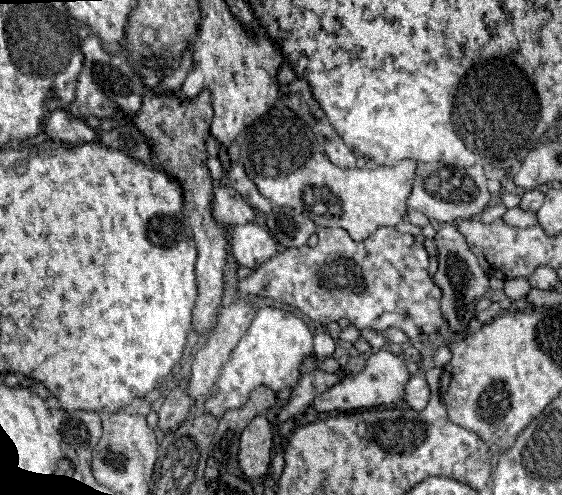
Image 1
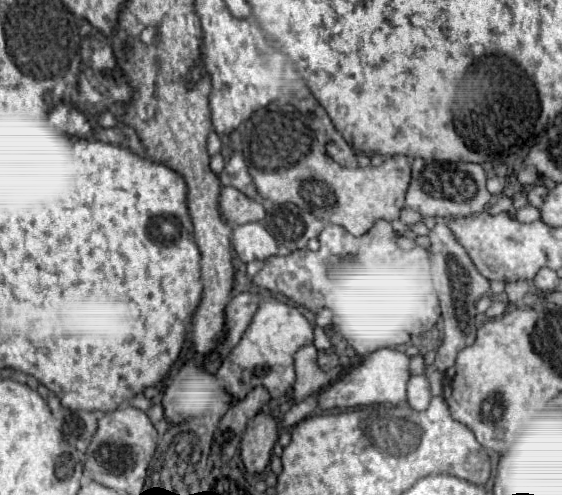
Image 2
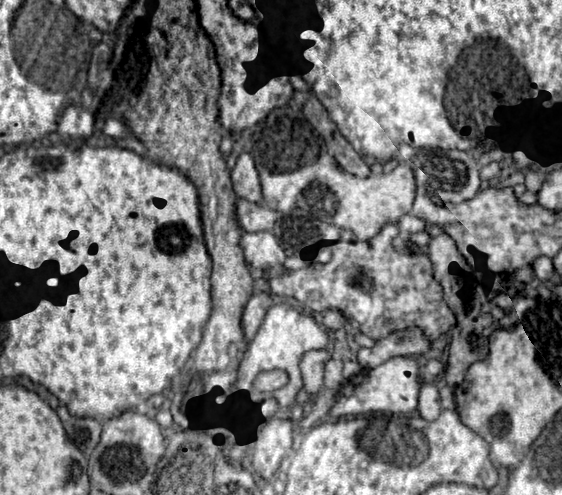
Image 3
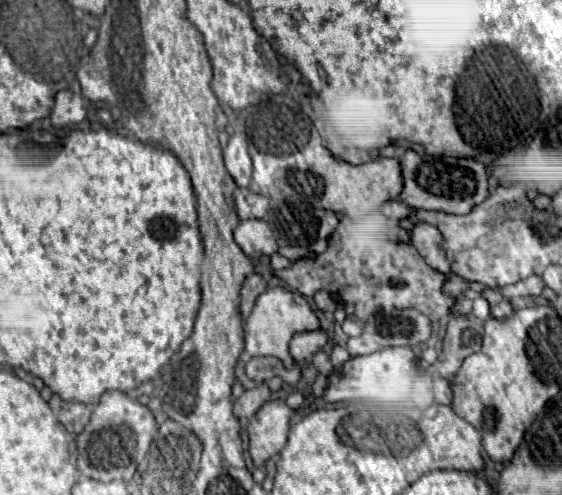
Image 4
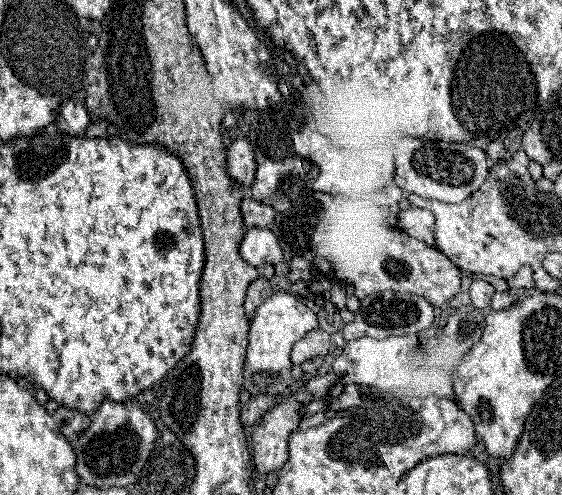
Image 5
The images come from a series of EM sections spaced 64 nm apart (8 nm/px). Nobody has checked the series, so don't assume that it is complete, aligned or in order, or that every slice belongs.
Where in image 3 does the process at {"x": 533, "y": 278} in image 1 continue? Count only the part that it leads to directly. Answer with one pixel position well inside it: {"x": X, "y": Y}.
{"x": 543, "y": 269}

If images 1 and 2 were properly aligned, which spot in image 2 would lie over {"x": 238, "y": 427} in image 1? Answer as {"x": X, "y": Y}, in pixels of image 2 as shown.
{"x": 238, "y": 427}

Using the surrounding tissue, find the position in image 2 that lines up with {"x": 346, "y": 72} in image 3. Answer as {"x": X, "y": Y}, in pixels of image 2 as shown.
{"x": 355, "y": 82}

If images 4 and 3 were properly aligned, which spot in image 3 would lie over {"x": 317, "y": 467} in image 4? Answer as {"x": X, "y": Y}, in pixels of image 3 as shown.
{"x": 326, "y": 477}

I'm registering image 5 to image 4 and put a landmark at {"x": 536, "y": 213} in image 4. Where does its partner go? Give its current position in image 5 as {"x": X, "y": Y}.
{"x": 534, "y": 201}

